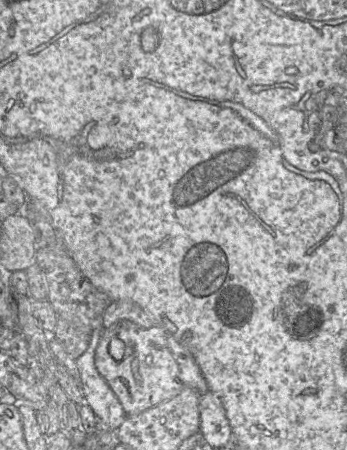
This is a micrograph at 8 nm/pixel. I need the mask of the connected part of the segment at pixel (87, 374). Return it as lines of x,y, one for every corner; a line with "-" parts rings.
95,328
86,351
76,359
80,373
79,384
84,402
94,411
102,427
116,431
126,419
126,413
118,398
99,374
95,362
95,350
104,328

